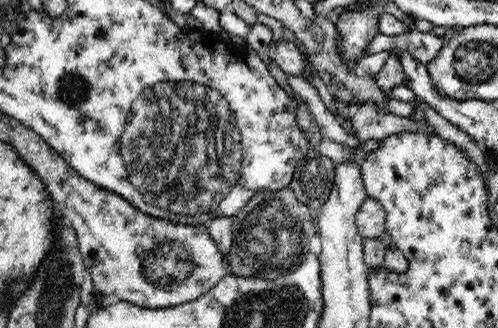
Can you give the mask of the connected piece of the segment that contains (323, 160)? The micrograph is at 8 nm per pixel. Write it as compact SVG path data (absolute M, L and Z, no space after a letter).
M314 150L294 168L290 188L298 197L298 201L315 212L329 197L334 172L336 162Z

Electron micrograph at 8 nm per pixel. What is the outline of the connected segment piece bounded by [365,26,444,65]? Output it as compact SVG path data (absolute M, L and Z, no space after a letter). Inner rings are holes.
M410 26L400 36L378 34L365 48L365 54L378 54L382 50L405 50L418 62L426 65L442 48L444 39L430 33L417 31Z

